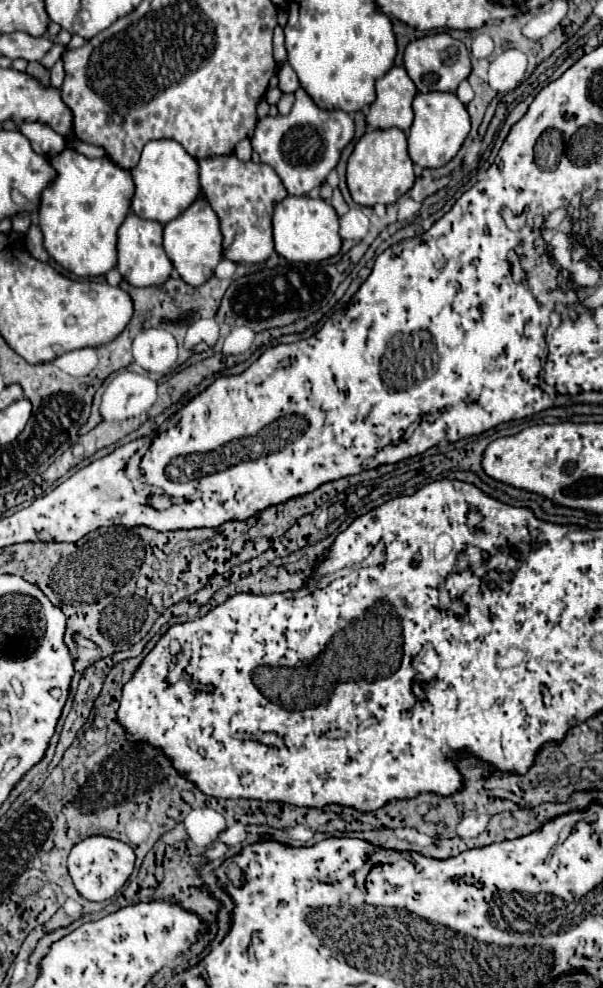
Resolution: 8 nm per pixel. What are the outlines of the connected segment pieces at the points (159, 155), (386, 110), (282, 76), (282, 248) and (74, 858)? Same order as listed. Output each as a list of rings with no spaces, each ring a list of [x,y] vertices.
[[[173,139],[149,141],[141,153],[141,161],[135,169],[131,169],[135,181],[135,197],[131,201],[131,209],[141,219],[151,219],[159,223],[169,223],[177,215],[181,215],[201,193],[199,185],[199,163],[193,159],[183,145]]]
[[[393,67],[389,73],[385,73],[383,77],[377,79],[375,87],[377,87],[377,99],[369,107],[367,125],[371,125],[373,129],[391,129],[391,127],[397,127],[401,131],[409,131],[409,127],[413,125],[411,103],[413,103],[413,99],[417,95],[417,87],[409,79],[407,71],[403,67]]]
[[[288,63],[279,64],[279,70],[277,72],[277,77],[279,80],[279,89],[283,93],[293,93],[299,89],[299,79]]]
[[[289,195],[281,203],[277,203],[277,209],[273,213],[273,239],[275,239],[275,251],[287,261],[317,263],[329,259],[339,253],[343,243],[339,235],[339,215],[323,199]]]
[[[93,835],[87,837],[83,841],[79,841],[71,853],[69,853],[69,875],[77,887],[77,891],[89,899],[89,901],[105,901],[111,899],[129,879],[131,871],[133,871],[133,863],[135,863],[135,855],[133,849],[119,841],[119,839],[111,839],[111,837],[103,837],[103,835]]]

